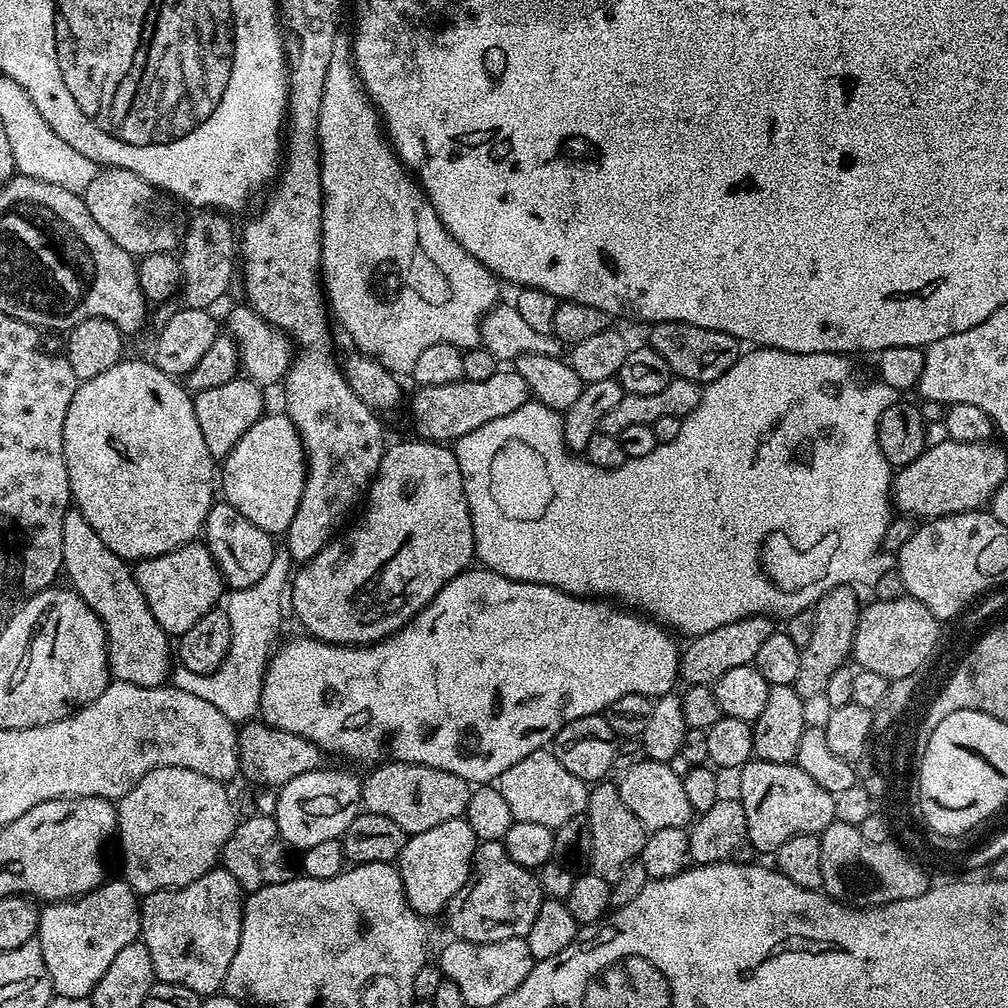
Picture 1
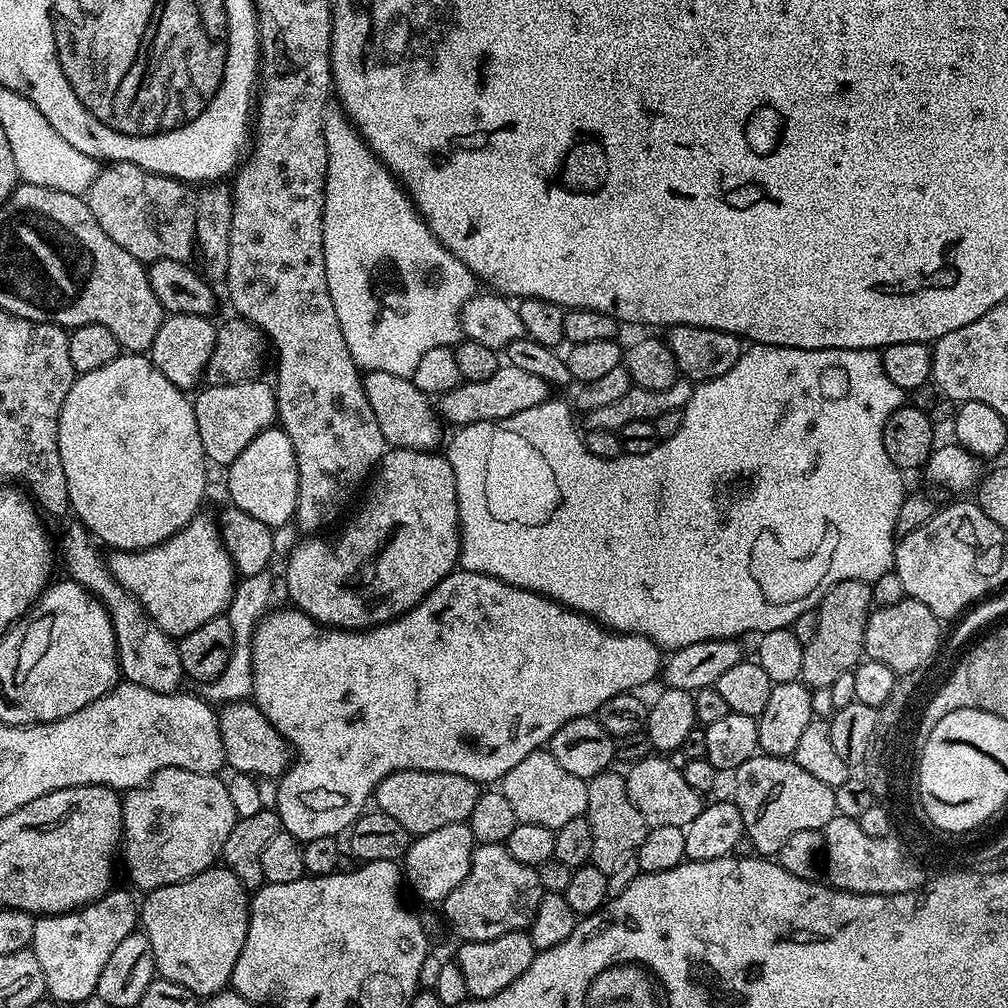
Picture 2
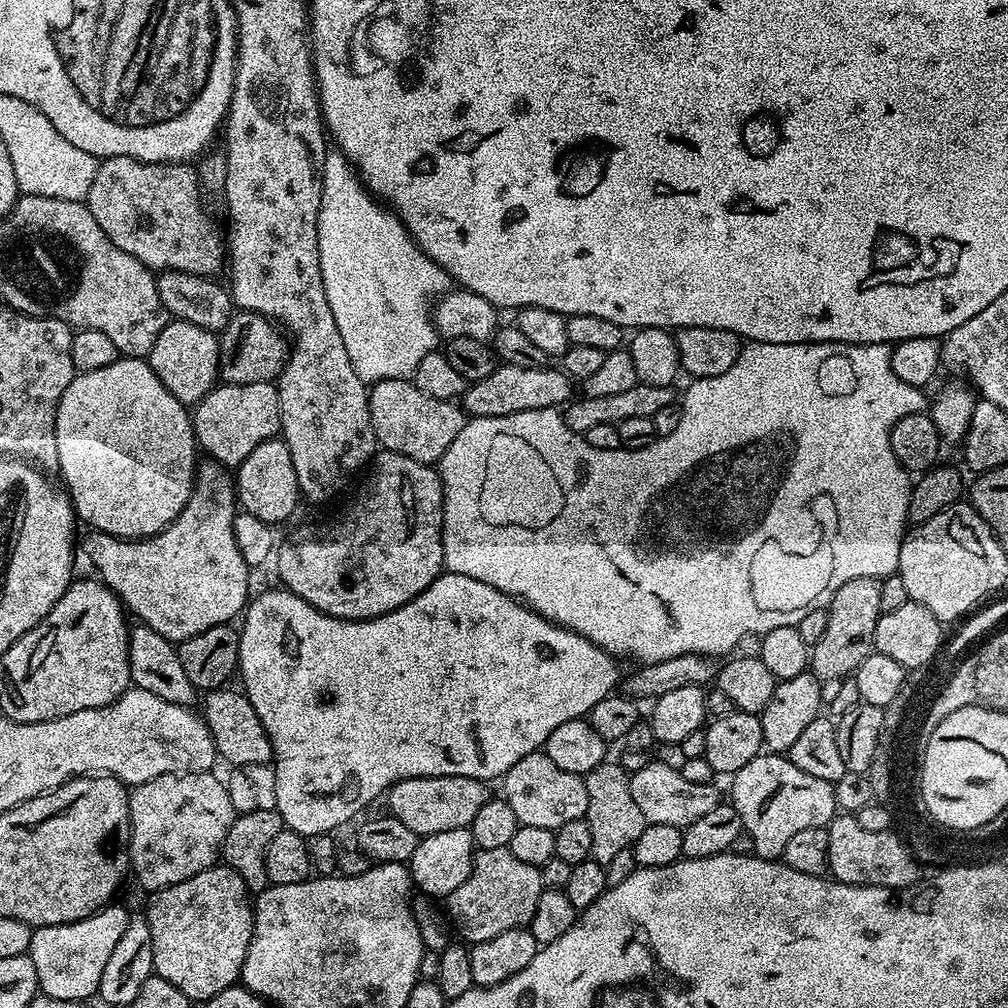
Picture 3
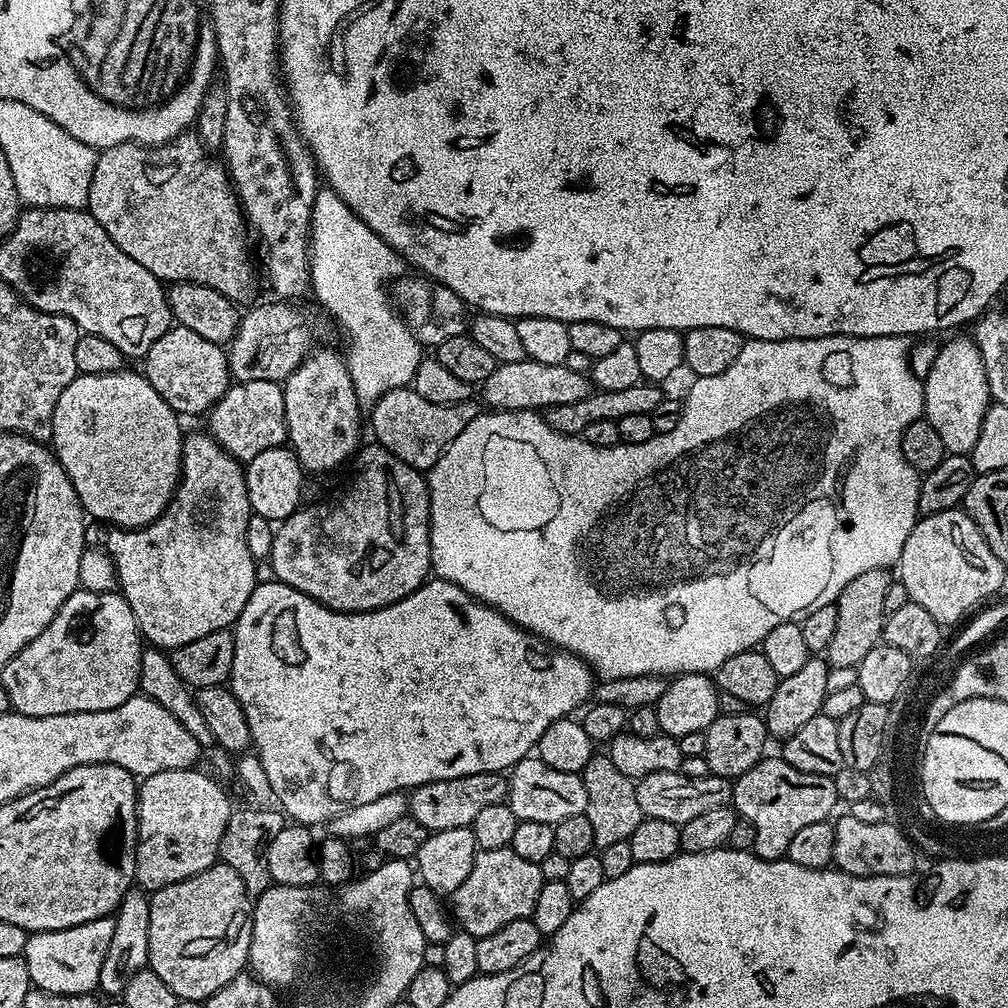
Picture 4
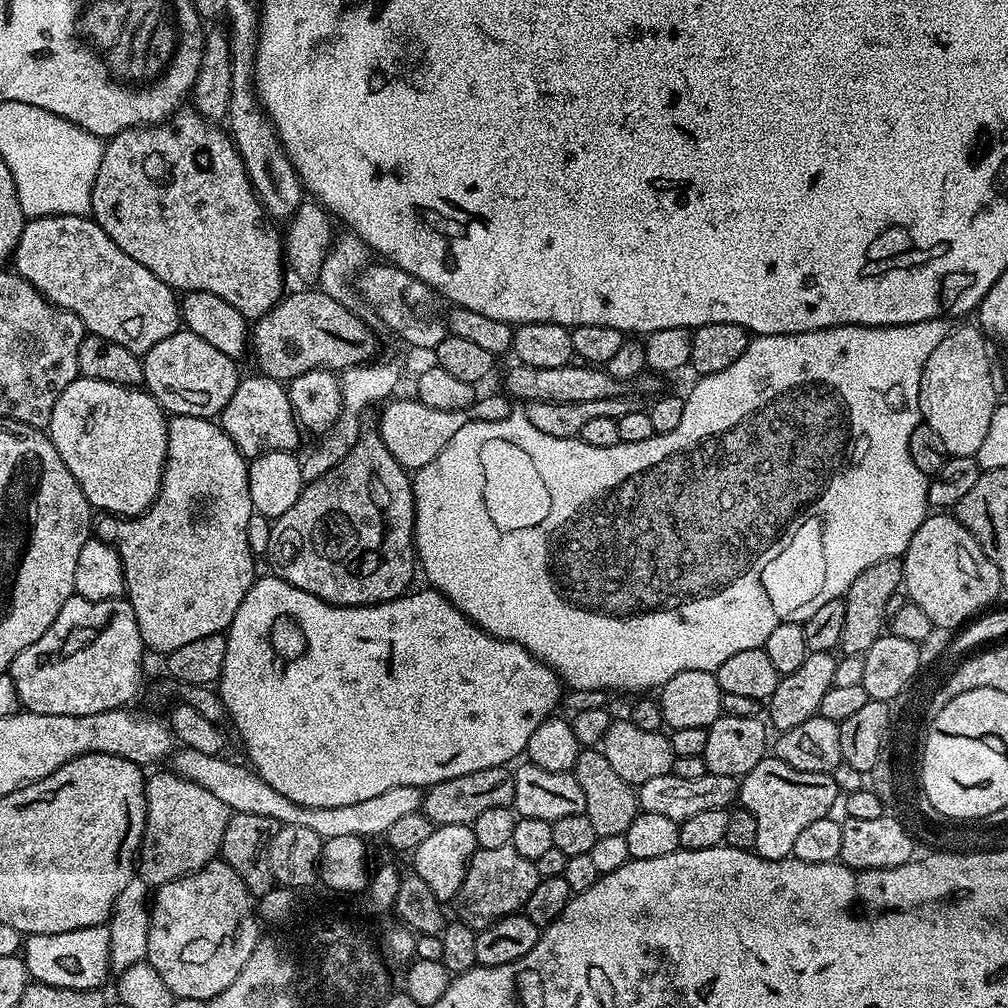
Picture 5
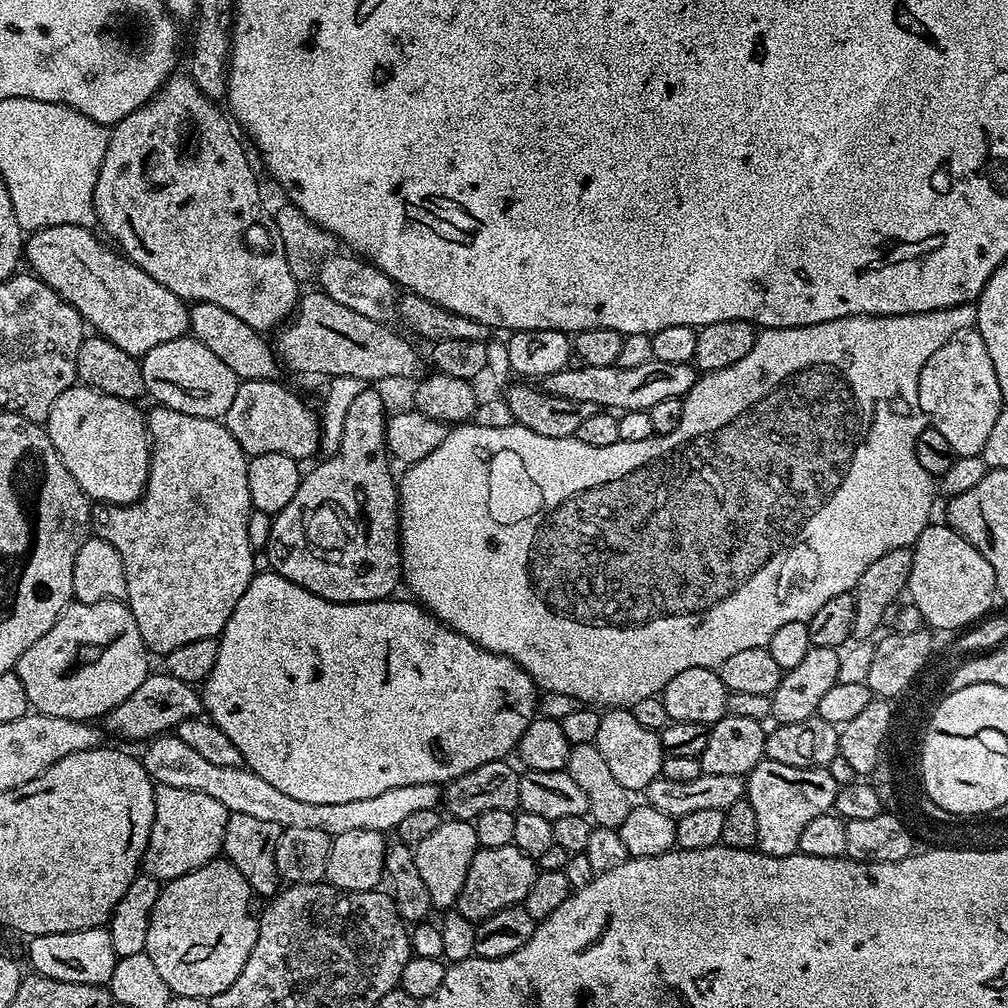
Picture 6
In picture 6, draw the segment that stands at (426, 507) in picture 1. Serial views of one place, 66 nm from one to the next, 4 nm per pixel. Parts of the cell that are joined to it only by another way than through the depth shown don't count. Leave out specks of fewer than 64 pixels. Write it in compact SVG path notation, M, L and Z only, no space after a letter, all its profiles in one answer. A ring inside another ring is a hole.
M372 386L361 387L358 398L350 405L350 410L346 414L344 433L341 438L341 446L336 453L327 458L321 459L321 464L317 468L312 468L303 473L300 477L298 491L294 493L294 498L290 498L290 503L281 512L277 512L272 517L272 529L268 539L266 555L270 563L271 571L277 572L282 578L310 590L327 600L333 600L339 604L361 604L371 600L386 600L393 595L396 587L402 584L402 569L400 567L400 538L398 535L398 480L392 477L393 465L390 463L390 453L386 442L386 412L383 404L383 395L376 393Z

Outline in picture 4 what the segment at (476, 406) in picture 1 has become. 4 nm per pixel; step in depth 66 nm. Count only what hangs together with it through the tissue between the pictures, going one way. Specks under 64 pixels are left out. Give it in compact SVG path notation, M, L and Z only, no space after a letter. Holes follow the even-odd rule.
M526 358L522 362L497 364L494 374L484 380L482 391L483 403L489 409L498 412L531 412L563 406L566 402L582 402L582 398L592 395L594 385L587 375L568 369L566 364L546 366L546 362L534 362Z

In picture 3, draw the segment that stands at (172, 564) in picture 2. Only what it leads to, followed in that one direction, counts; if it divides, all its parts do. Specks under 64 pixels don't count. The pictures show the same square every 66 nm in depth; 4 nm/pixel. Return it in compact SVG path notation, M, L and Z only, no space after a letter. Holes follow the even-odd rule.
M204 462L197 467L196 478L192 486L192 493L186 502L186 506L182 506L182 514L178 514L178 518L174 518L174 522L170 522L170 526L166 526L157 536L146 536L143 540L126 540L123 536L111 536L105 532L89 531L88 537L83 537L82 552L92 558L93 564L100 570L99 577L107 584L108 589L114 593L124 605L125 609L139 623L150 626L150 630L154 630L158 634L162 634L162 638L173 642L179 642L186 638L194 638L194 634L202 634L202 630L210 630L210 626L218 626L219 624L232 624L233 621L241 615L246 603L250 598L248 592L248 575L250 569L248 564L242 558L242 550L238 550L238 542L234 542L234 518L238 511L238 501L236 498L236 485L234 476L224 465L215 462Z

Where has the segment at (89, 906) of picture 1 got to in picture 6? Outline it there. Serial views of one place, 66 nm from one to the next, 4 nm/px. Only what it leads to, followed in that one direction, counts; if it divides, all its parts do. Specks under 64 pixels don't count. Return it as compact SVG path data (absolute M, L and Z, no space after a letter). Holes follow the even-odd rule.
M107 927L91 928L66 934L34 936L27 941L28 960L35 971L58 982L82 982L83 984L107 985L110 974L114 974L117 954L110 942Z

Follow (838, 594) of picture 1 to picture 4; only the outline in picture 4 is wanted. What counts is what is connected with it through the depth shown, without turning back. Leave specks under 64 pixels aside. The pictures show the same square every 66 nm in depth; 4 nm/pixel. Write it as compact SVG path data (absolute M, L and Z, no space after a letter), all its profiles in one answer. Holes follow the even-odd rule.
M887 567L878 570L860 572L858 578L846 582L842 594L836 599L838 622L835 624L834 638L830 638L830 646L826 659L833 668L854 668L874 650L876 644L881 643L884 635L884 621L886 619L886 590L894 583L894 576L888 573Z

